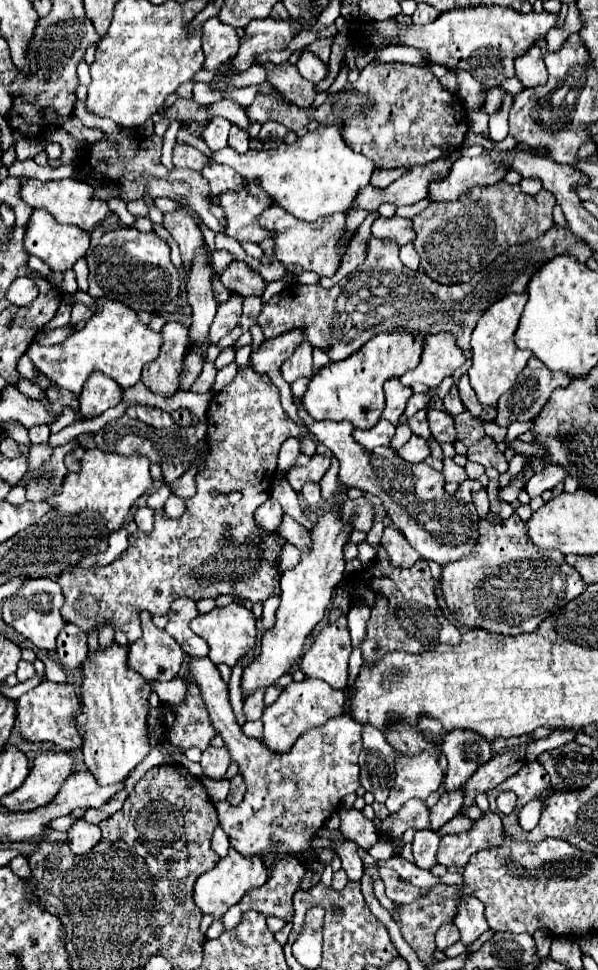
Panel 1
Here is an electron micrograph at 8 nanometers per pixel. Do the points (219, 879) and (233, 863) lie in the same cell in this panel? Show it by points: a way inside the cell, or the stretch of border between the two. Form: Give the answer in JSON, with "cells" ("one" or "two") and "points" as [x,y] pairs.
{"cells":"one","points":[[223,870]]}

